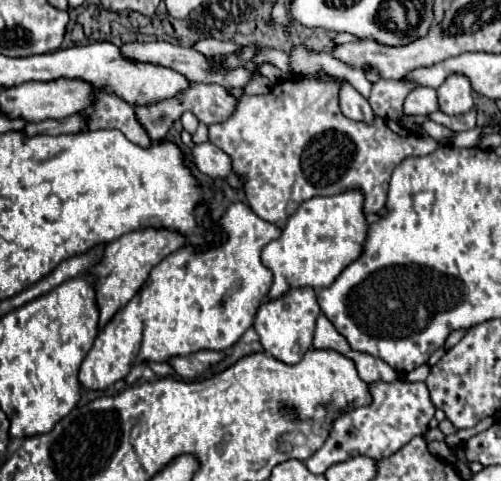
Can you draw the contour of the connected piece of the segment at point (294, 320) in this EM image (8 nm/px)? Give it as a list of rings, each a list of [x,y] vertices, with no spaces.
[[[298,287],[298,289],[290,289],[286,295],[278,297],[278,299],[266,299],[258,309],[254,329],[268,355],[276,357],[282,363],[294,365],[312,347],[314,325],[316,325],[318,315],[320,315],[320,307],[318,307],[314,289]]]

